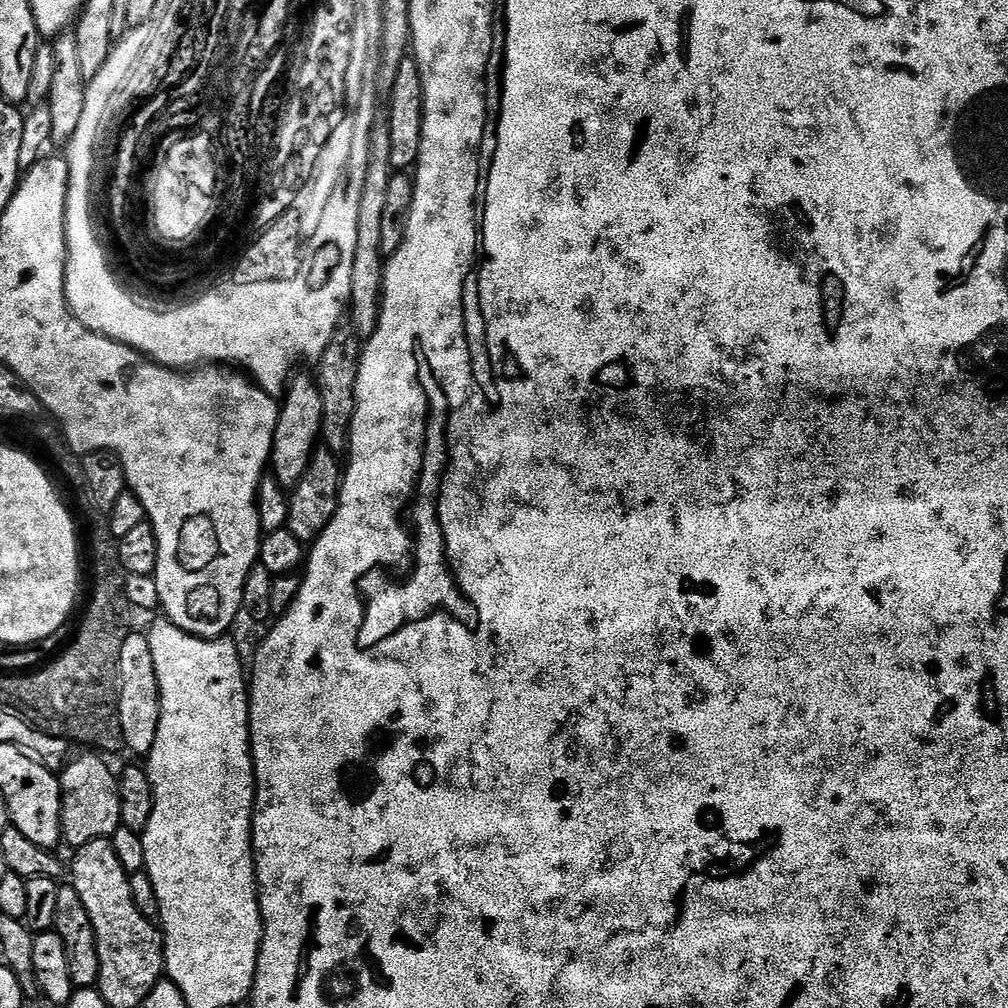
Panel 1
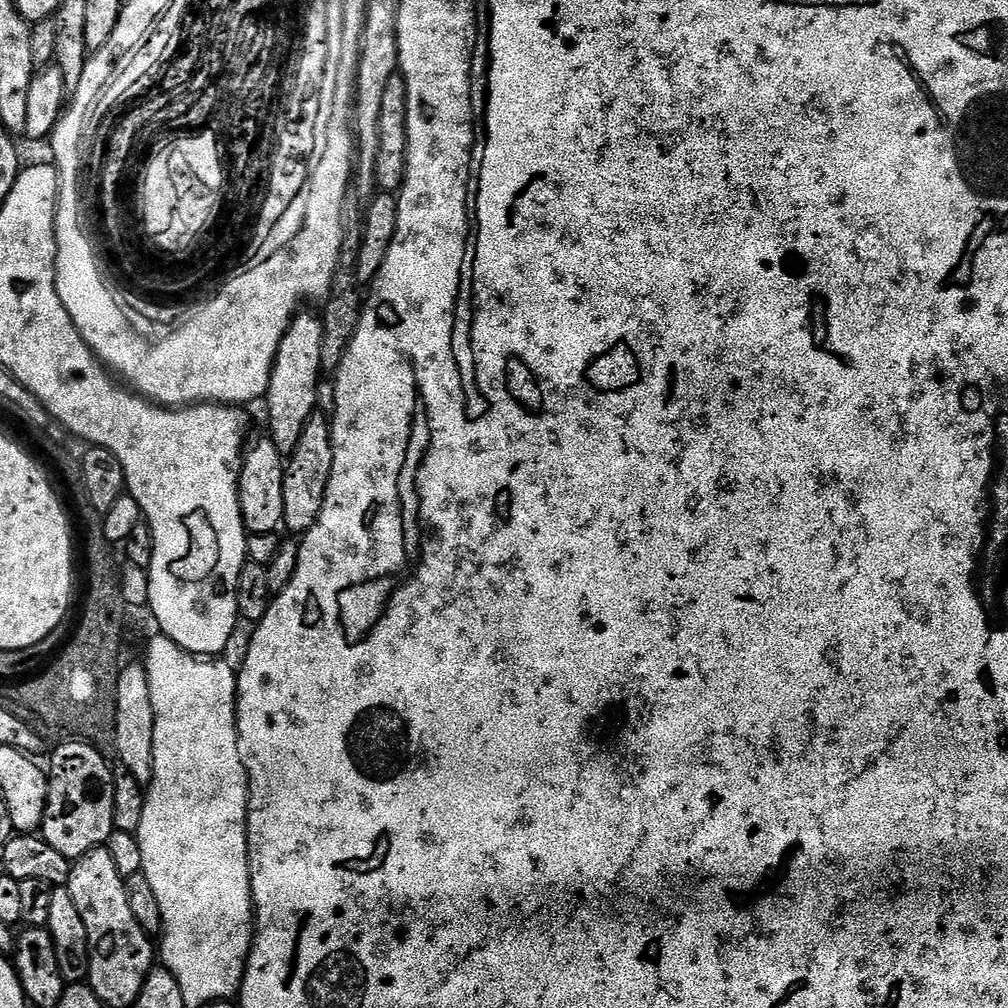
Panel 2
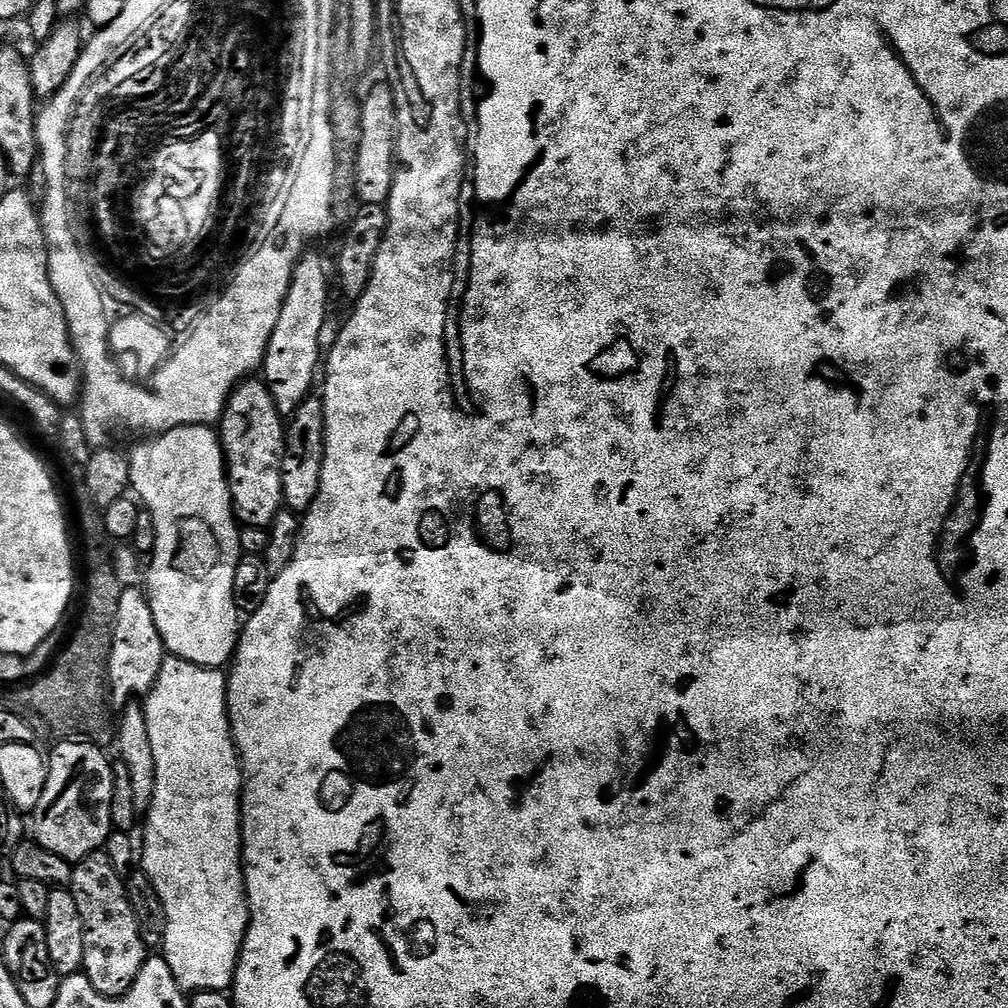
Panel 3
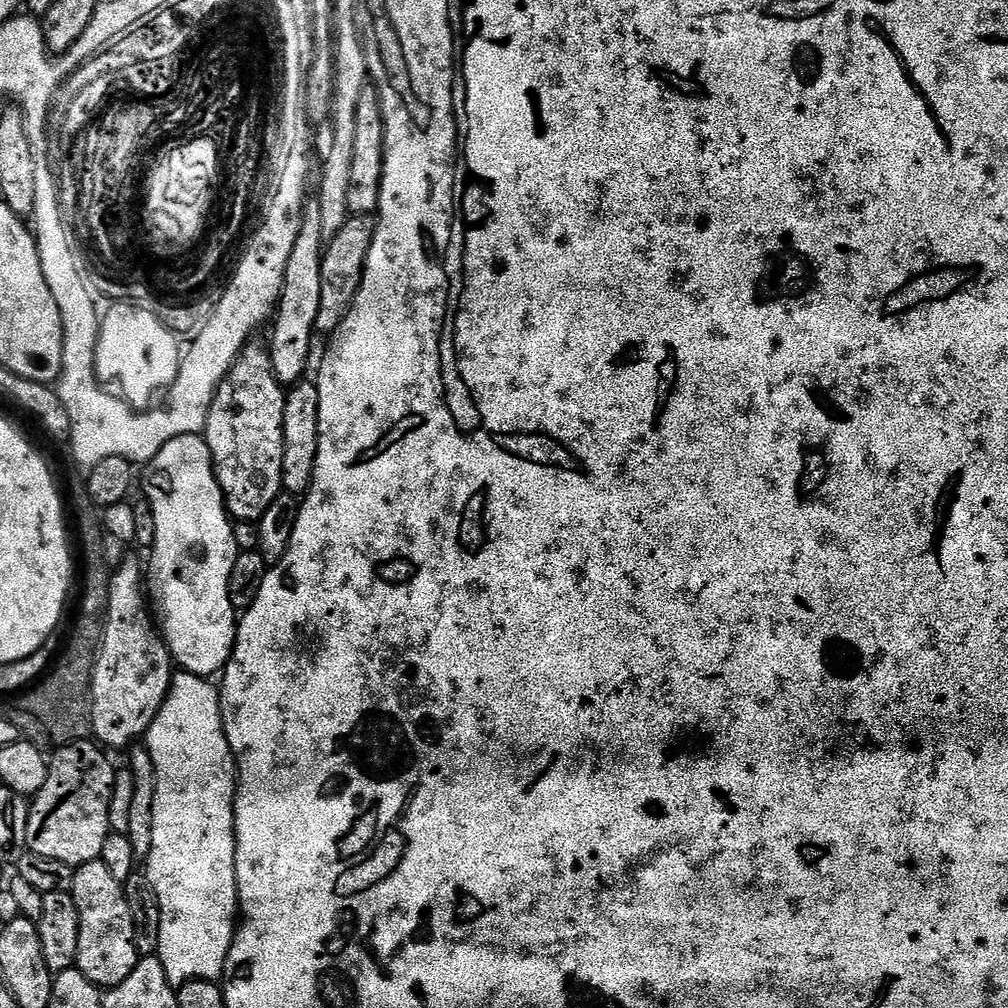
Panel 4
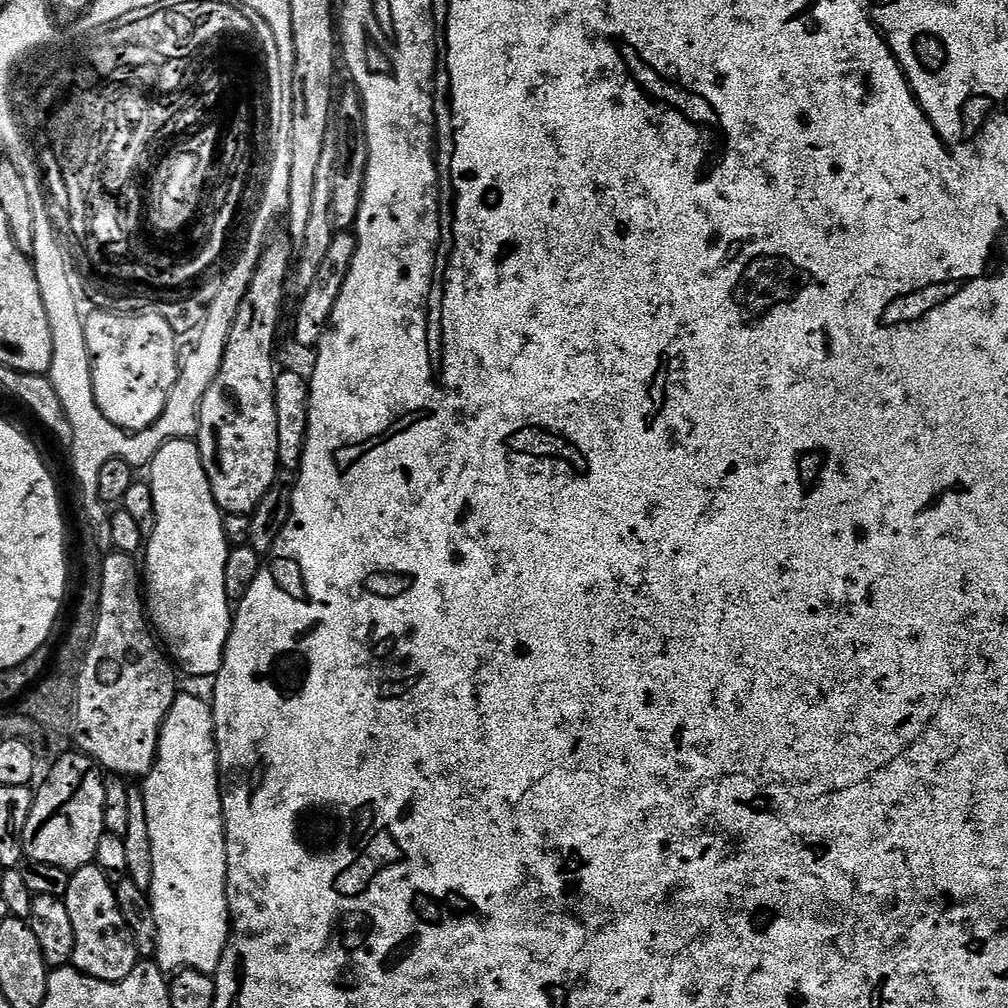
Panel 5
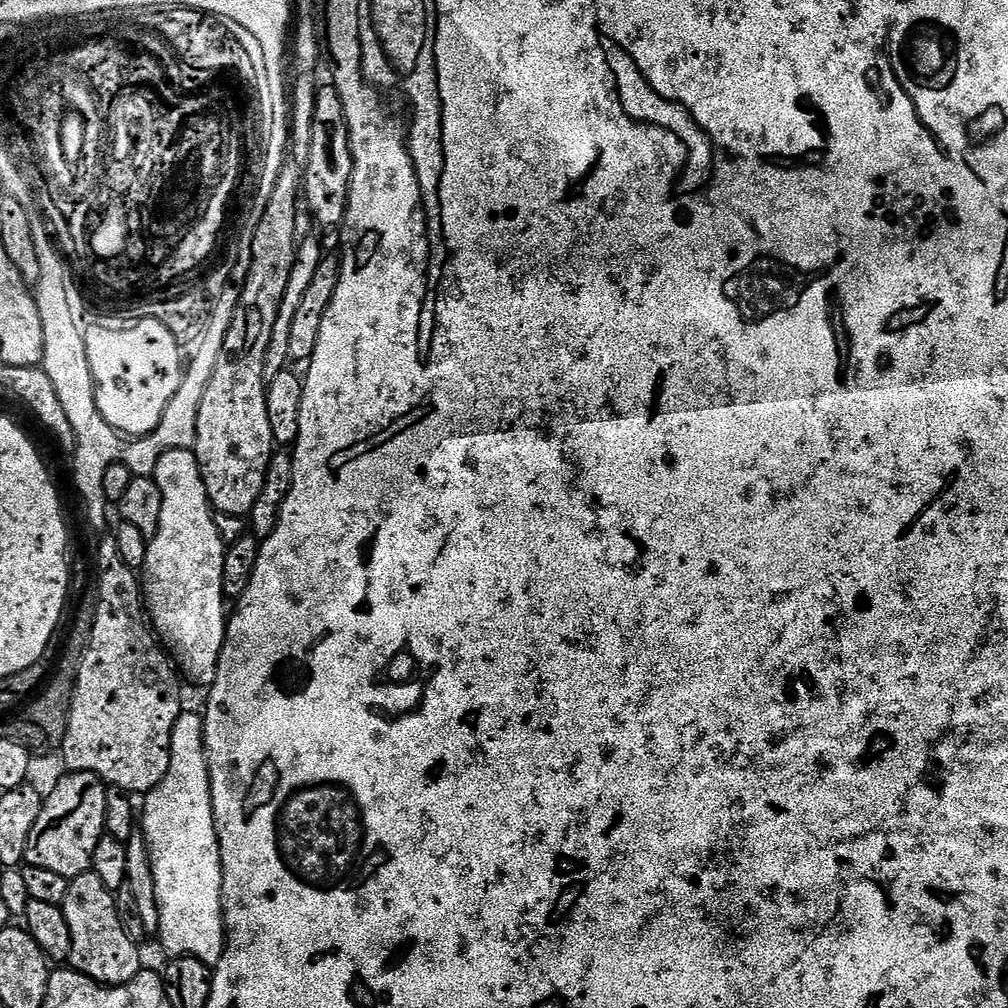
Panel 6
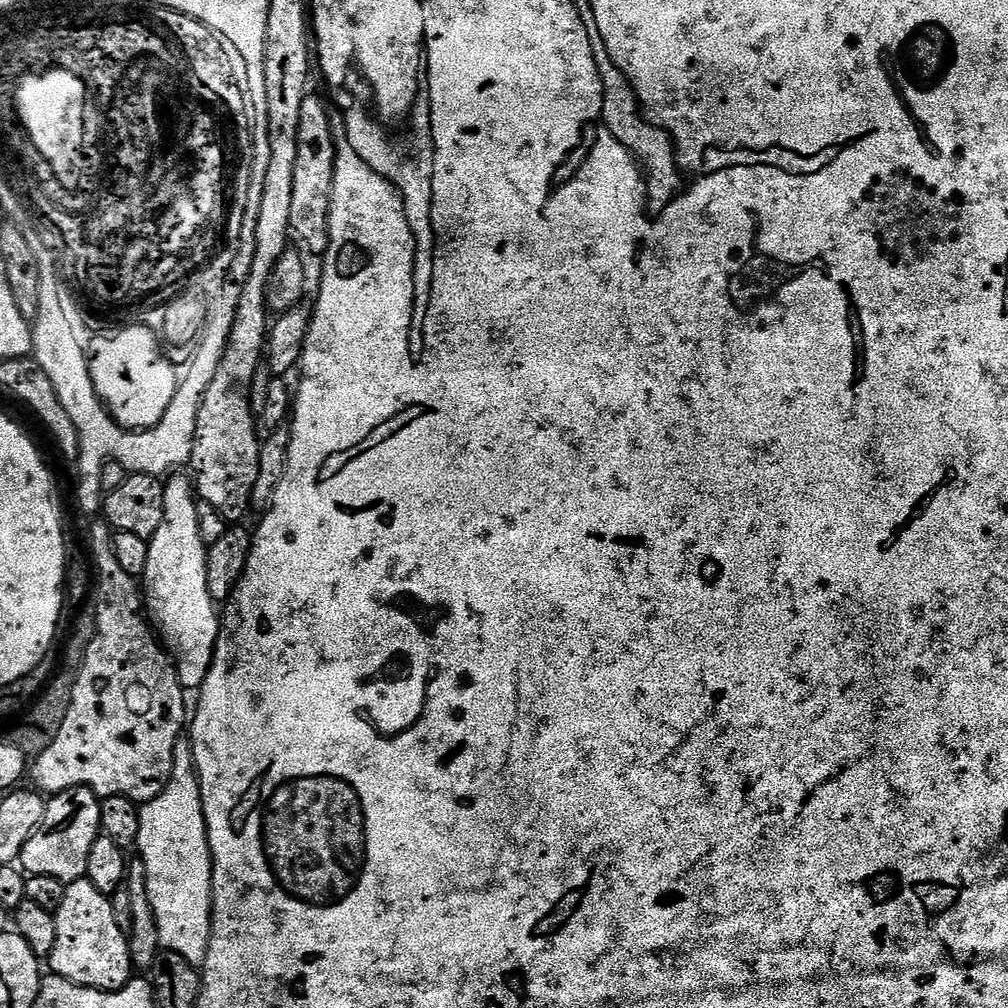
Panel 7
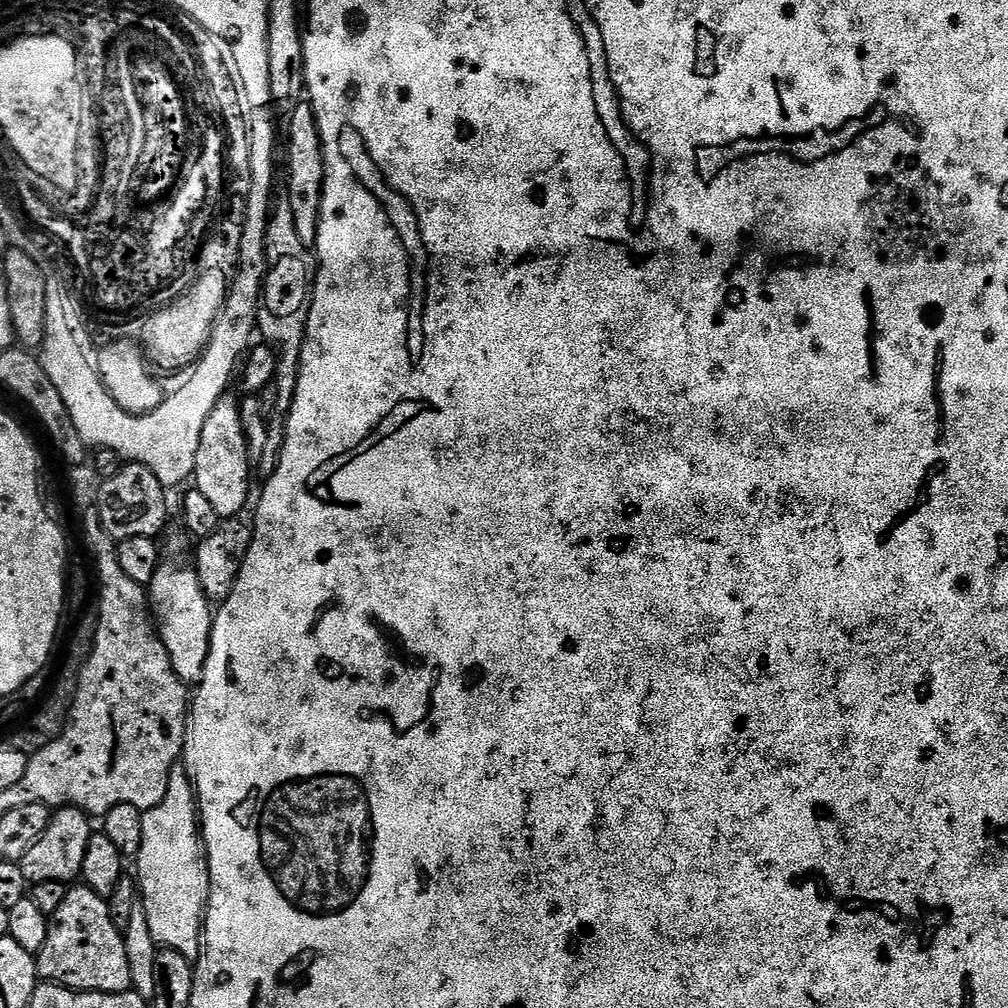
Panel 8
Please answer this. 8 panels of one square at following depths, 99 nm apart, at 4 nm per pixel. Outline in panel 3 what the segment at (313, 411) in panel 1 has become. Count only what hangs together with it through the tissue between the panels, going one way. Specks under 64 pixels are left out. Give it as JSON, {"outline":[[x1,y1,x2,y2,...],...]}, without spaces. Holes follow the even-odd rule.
{"outline":[[311,252,302,256,296,264,292,285,284,299,282,314,278,314,278,326,274,328,262,365,262,379,271,388,280,415,285,418,291,418,305,398,313,395,315,388,312,387,318,384,316,371,322,368,320,339,324,336,324,323,328,320,330,268,324,265,318,253]]}

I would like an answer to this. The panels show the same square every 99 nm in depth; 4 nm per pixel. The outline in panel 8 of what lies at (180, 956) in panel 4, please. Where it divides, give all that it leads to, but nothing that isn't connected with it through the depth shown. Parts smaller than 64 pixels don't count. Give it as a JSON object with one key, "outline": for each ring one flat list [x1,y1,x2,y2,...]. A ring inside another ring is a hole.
{"outline":[[177,766,172,772,172,777,166,790,166,798,158,806,147,809,142,818,142,850,139,856,135,857,136,864,135,875,138,877,138,892,142,897,142,903,146,910,146,922,150,922,150,934,156,940,157,945,173,948,178,954,182,954,193,962,200,959,200,950,202,947,202,933,204,931,204,914,208,910,208,858,204,851,202,843,202,829,198,819,198,797,196,789,192,783,191,776,188,775,188,769,183,766]]}

